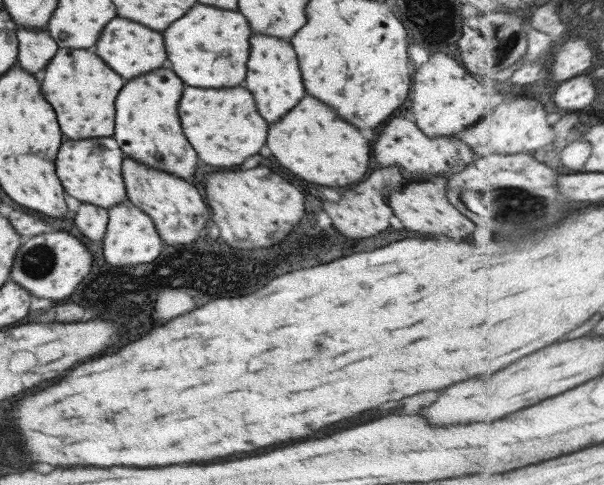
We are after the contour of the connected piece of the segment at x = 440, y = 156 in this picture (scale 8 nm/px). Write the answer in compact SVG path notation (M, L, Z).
M389 118L379 130L379 136L373 144L373 158L379 166L395 166L401 170L405 178L425 178L425 176L451 176L461 172L467 164L473 162L475 155L464 142L457 138L427 138L413 120L405 118Z

